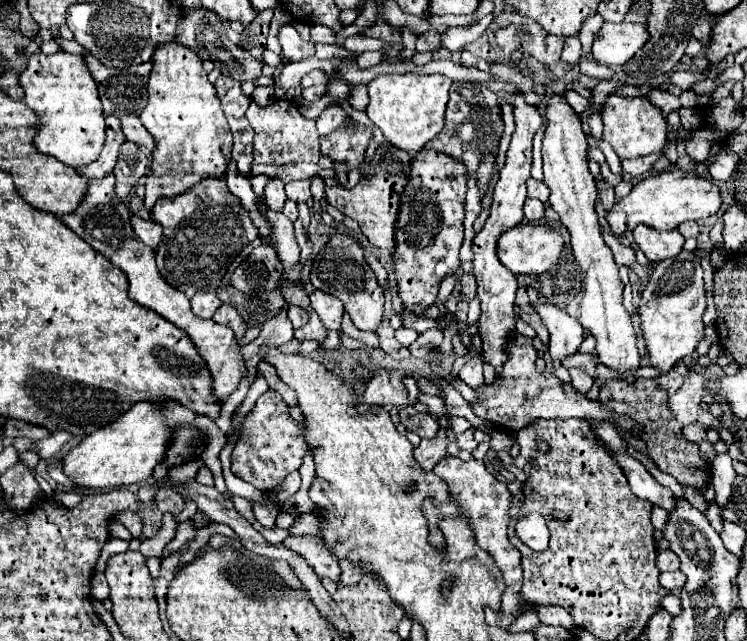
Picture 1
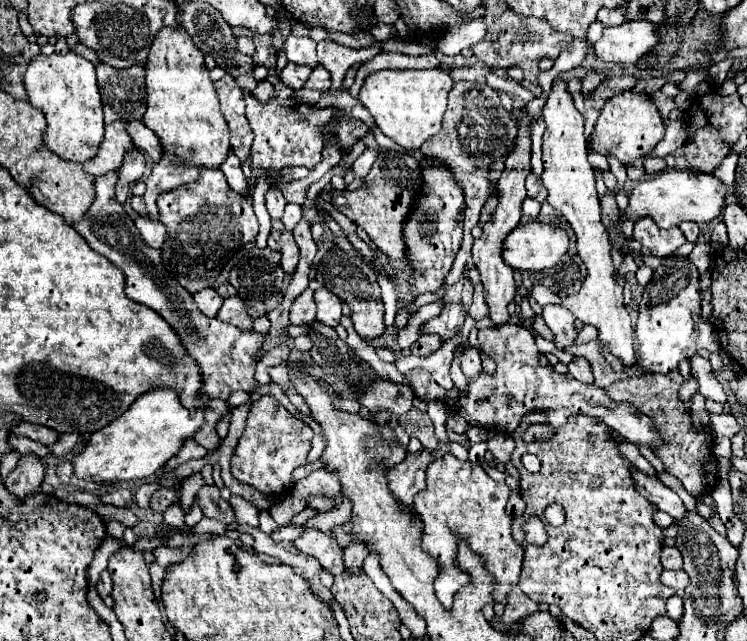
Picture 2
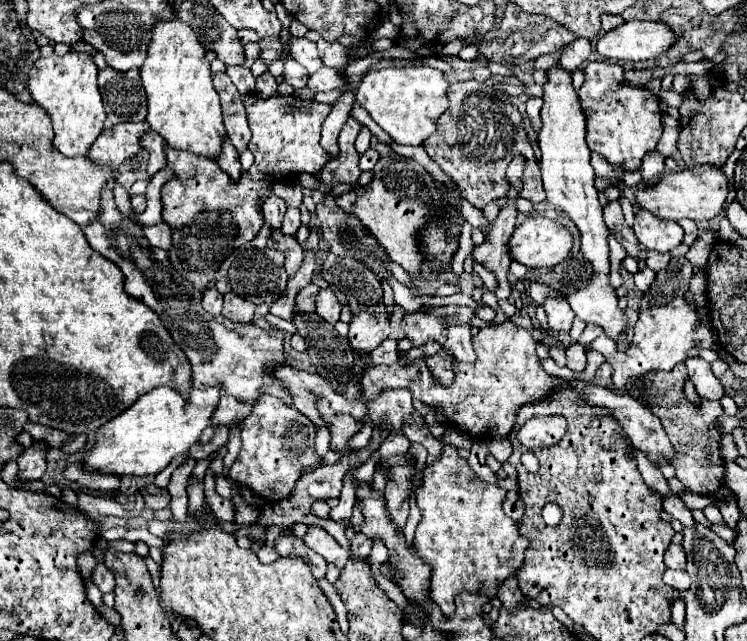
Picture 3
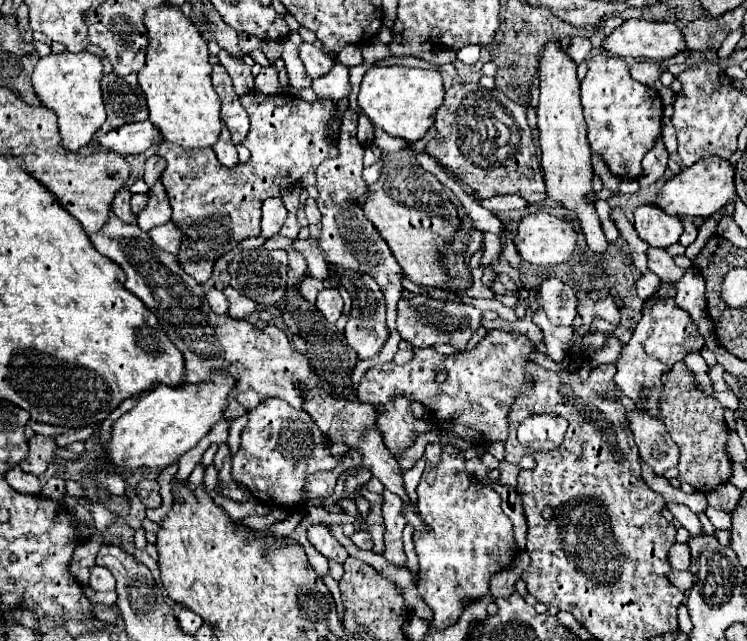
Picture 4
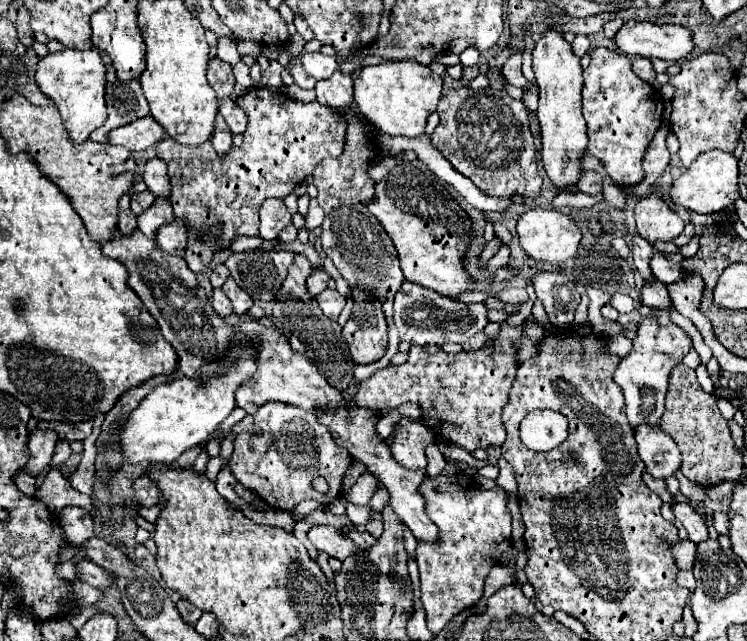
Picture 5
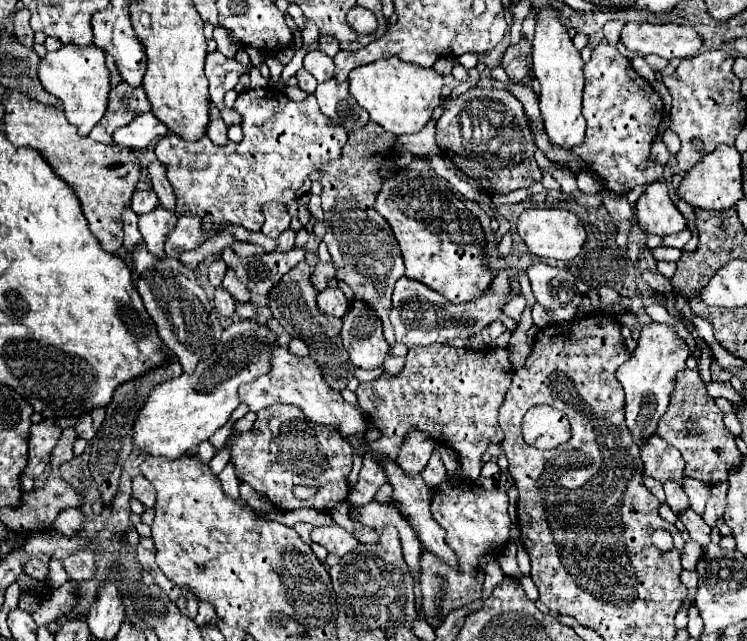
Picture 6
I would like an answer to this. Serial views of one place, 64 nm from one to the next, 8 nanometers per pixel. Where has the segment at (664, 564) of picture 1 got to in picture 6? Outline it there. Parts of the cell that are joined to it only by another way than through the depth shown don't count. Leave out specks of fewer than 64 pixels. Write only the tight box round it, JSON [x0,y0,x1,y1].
[680,540,702,570]

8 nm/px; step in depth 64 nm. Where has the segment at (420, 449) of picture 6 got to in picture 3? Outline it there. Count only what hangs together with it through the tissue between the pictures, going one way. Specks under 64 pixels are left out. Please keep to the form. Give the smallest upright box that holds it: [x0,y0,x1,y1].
[366,390,414,430]

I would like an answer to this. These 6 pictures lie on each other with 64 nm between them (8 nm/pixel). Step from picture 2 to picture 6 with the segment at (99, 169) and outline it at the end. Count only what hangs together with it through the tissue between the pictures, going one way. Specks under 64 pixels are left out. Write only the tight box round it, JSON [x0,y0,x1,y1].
[112,112,168,150]

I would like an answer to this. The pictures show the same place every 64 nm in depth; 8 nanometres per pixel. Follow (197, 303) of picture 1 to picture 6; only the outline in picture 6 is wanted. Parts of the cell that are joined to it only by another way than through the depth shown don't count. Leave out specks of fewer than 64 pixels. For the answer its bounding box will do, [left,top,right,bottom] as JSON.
[214,288,236,316]

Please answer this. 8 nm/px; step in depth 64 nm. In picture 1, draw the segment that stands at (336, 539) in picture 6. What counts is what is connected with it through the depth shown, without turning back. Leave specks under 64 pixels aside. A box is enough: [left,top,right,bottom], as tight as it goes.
[282,536,340,582]

